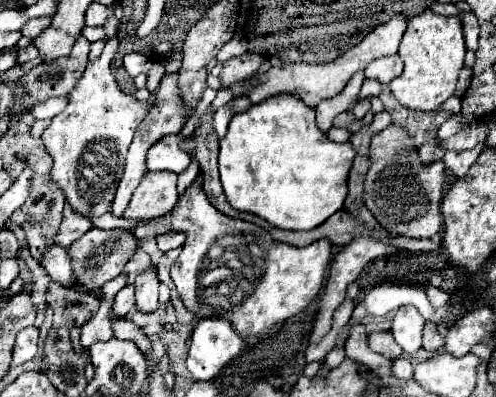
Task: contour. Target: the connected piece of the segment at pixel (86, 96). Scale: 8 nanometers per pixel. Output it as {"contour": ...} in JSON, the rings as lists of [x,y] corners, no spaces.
{"contour":[[[112,38],[105,43],[104,51],[99,59],[89,61],[85,67],[85,73],[69,93],[69,103],[63,109],[63,113],[55,115],[51,119],[51,125],[43,133],[43,143],[53,157],[53,169],[51,169],[51,179],[59,185],[59,189],[65,193],[67,203],[81,215],[103,215],[113,201],[115,187],[119,183],[119,175],[123,173],[123,163],[127,149],[131,145],[133,133],[137,129],[137,123],[143,121],[143,115],[147,115],[147,107],[151,107],[155,95],[149,101],[137,101],[125,95],[119,85],[115,83],[111,75],[111,59],[115,57],[118,50],[117,38]]]}

